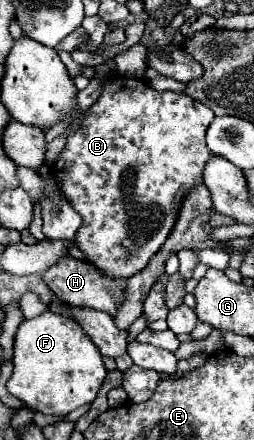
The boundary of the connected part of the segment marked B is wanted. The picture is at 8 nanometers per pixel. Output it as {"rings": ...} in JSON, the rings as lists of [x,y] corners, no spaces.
{"rings":[[[127,76],[101,78],[101,96],[85,110],[81,126],[67,136],[65,148],[51,168],[55,168],[59,190],[83,218],[73,242],[83,252],[83,260],[95,264],[103,276],[129,280],[147,266],[149,258],[167,240],[185,194],[203,180],[203,166],[213,156],[205,144],[205,132],[213,116],[205,104],[187,94],[159,92],[149,82]]]}

